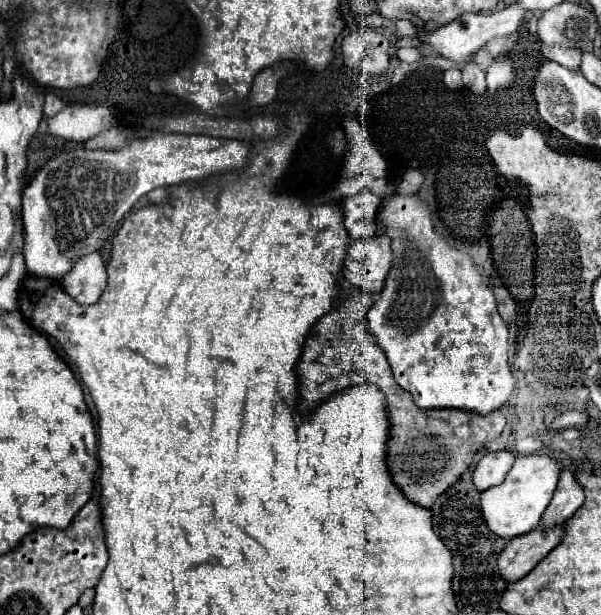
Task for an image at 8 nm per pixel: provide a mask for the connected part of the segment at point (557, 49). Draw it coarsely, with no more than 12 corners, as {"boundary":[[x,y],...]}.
{"boundary":[[547,46],[541,54],[571,70],[579,70],[581,52],[575,48]]}

